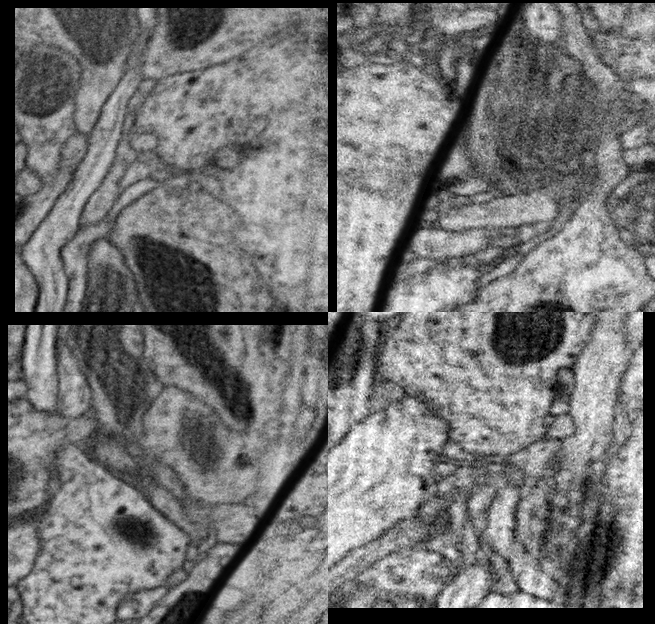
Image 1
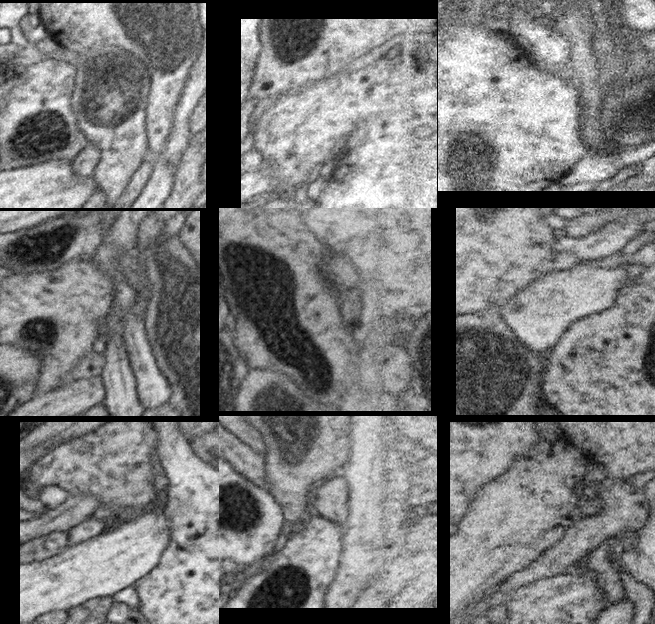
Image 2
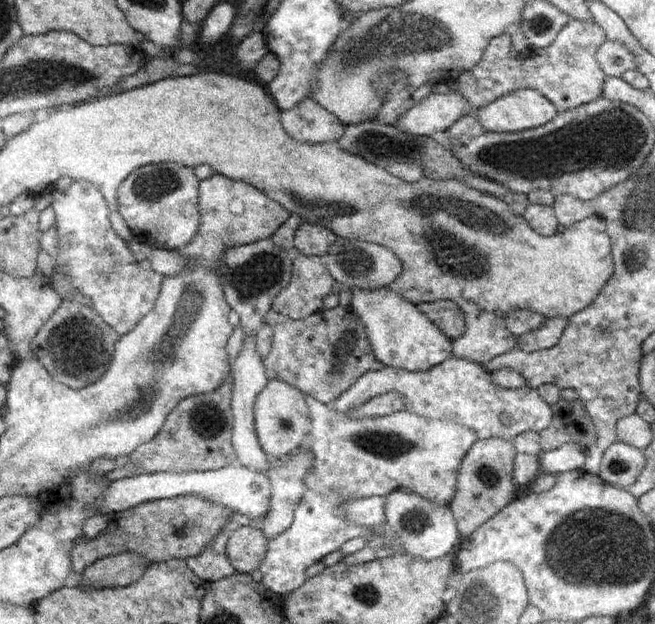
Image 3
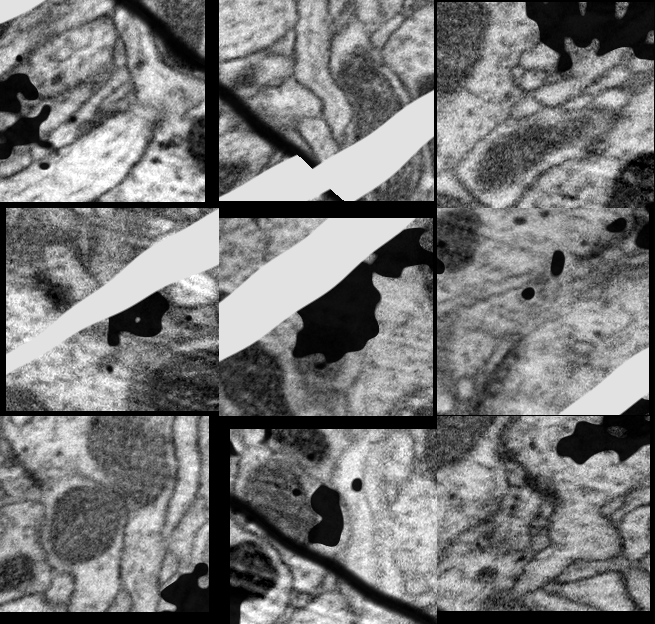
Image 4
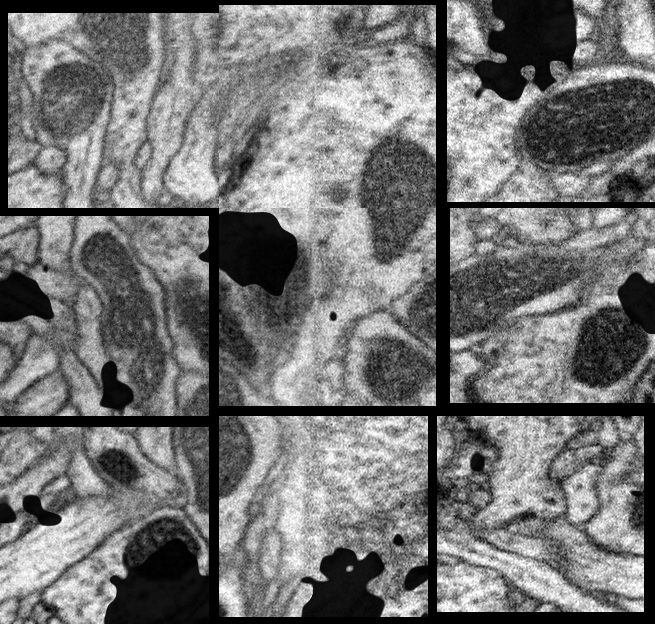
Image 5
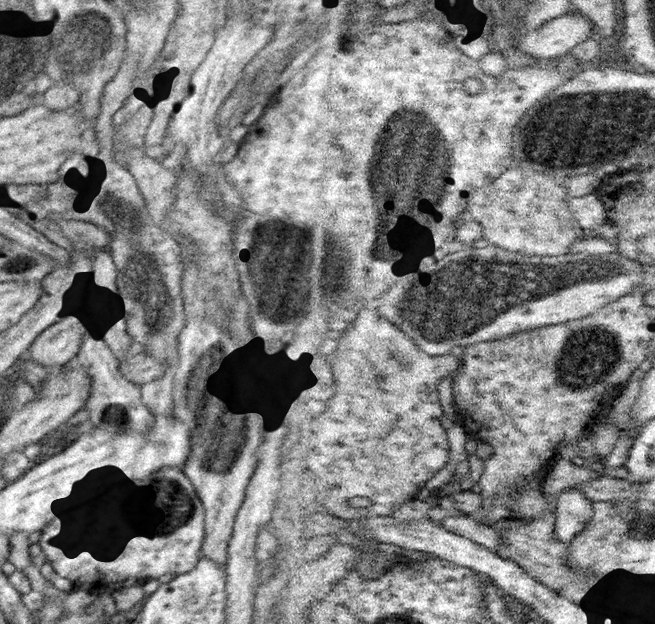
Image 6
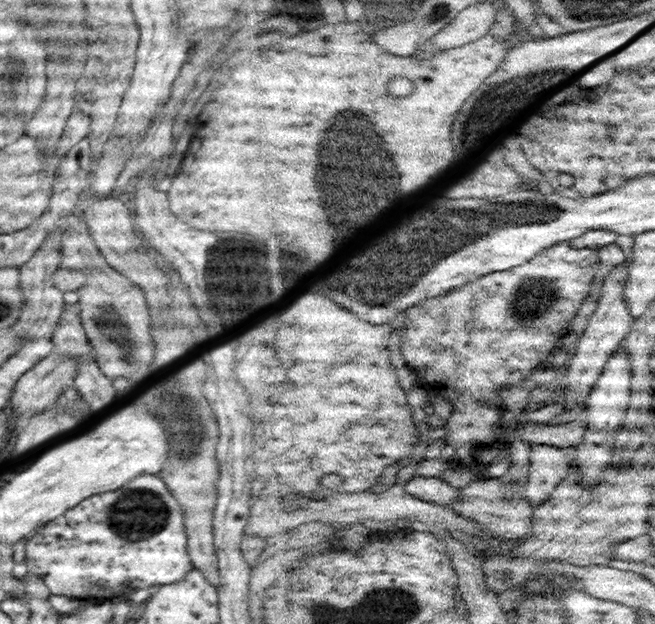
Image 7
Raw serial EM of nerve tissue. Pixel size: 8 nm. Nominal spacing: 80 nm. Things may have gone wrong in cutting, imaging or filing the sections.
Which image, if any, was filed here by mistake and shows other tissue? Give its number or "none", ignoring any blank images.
3

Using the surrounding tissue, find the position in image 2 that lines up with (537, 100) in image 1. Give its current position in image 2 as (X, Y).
(642, 86)

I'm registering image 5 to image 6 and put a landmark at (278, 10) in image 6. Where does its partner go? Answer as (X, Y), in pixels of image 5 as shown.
(259, 38)

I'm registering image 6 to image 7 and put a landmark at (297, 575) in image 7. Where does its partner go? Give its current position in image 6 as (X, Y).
(308, 584)

